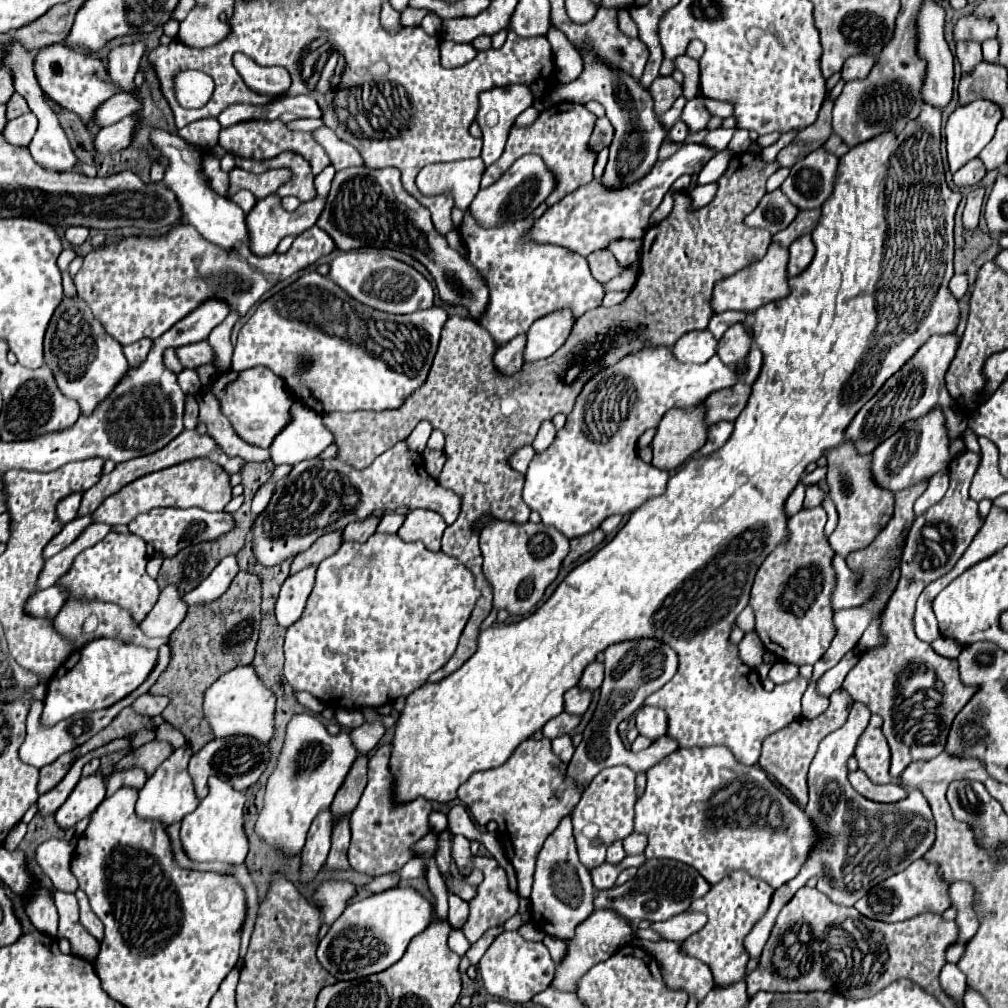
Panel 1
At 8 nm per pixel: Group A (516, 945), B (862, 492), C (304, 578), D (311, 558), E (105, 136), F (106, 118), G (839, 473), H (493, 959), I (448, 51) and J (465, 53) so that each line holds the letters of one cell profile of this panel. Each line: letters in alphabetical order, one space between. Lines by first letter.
A H
B G
C
D
E
F
I J

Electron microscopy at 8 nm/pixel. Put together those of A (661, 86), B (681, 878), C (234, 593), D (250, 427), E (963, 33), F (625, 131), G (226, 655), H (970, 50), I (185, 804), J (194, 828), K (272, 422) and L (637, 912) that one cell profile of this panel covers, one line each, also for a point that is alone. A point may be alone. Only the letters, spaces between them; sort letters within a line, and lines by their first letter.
A
B L
C G
D K
E
F
H
I
J

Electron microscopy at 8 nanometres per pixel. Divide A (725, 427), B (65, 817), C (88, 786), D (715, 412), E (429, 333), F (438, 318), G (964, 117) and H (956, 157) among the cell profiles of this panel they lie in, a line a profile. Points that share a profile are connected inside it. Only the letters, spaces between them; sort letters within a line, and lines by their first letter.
A
B C
D
E F
G H

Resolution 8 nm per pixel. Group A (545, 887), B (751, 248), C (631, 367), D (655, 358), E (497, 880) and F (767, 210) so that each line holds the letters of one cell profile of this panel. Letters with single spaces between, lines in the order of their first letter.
A
B
C D
E
F

